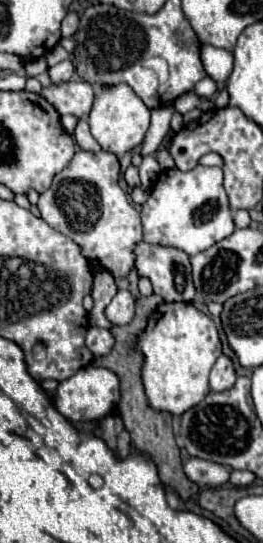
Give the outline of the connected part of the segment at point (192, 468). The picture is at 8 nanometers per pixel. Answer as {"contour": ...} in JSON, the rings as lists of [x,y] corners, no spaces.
{"contour":[[[191,457],[185,463],[185,475],[199,483],[199,485],[207,485],[207,487],[221,487],[229,481],[229,469],[213,463],[213,461],[203,461],[197,457]]]}

